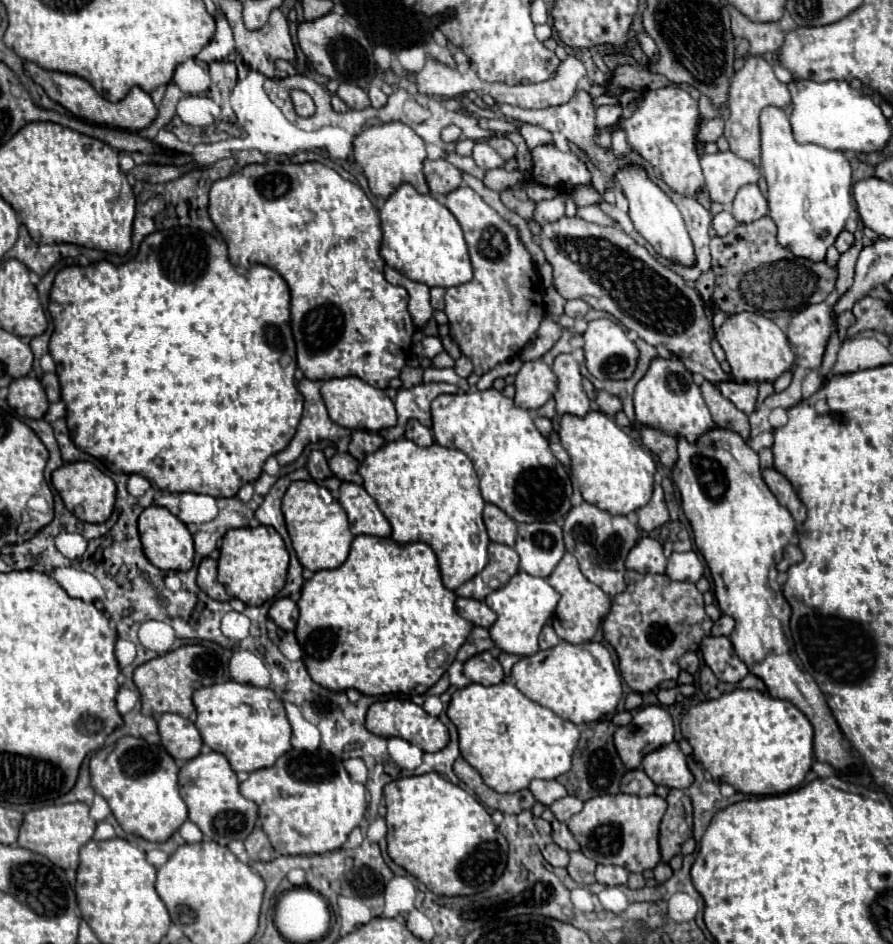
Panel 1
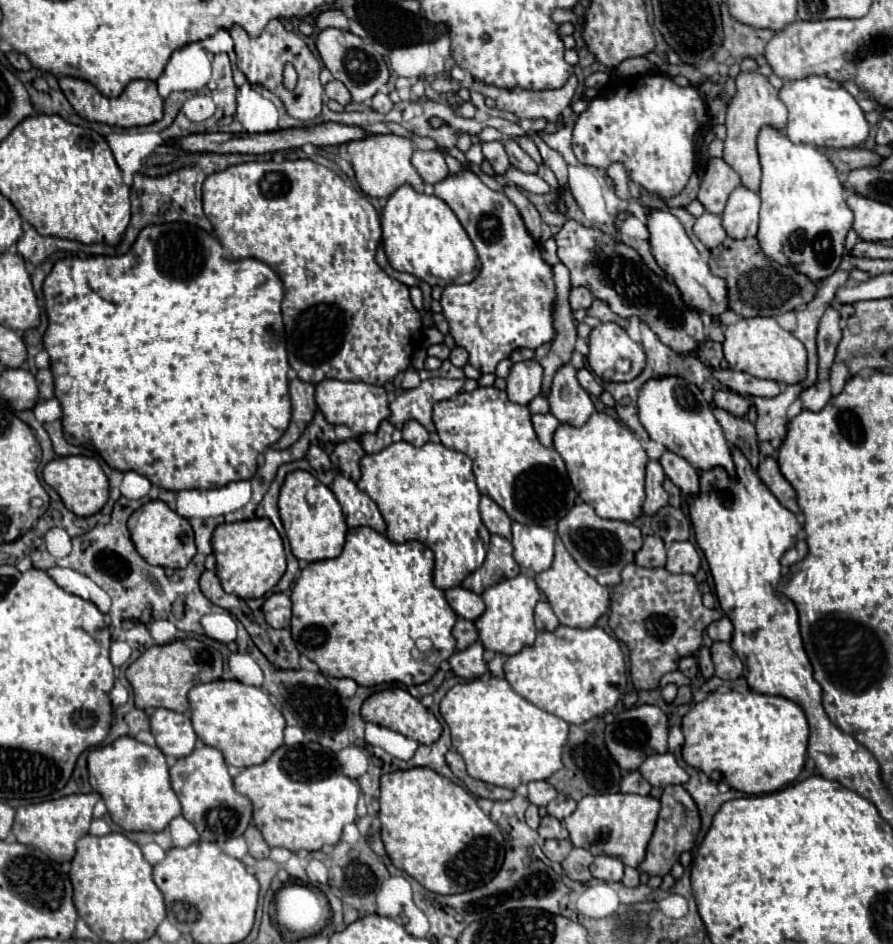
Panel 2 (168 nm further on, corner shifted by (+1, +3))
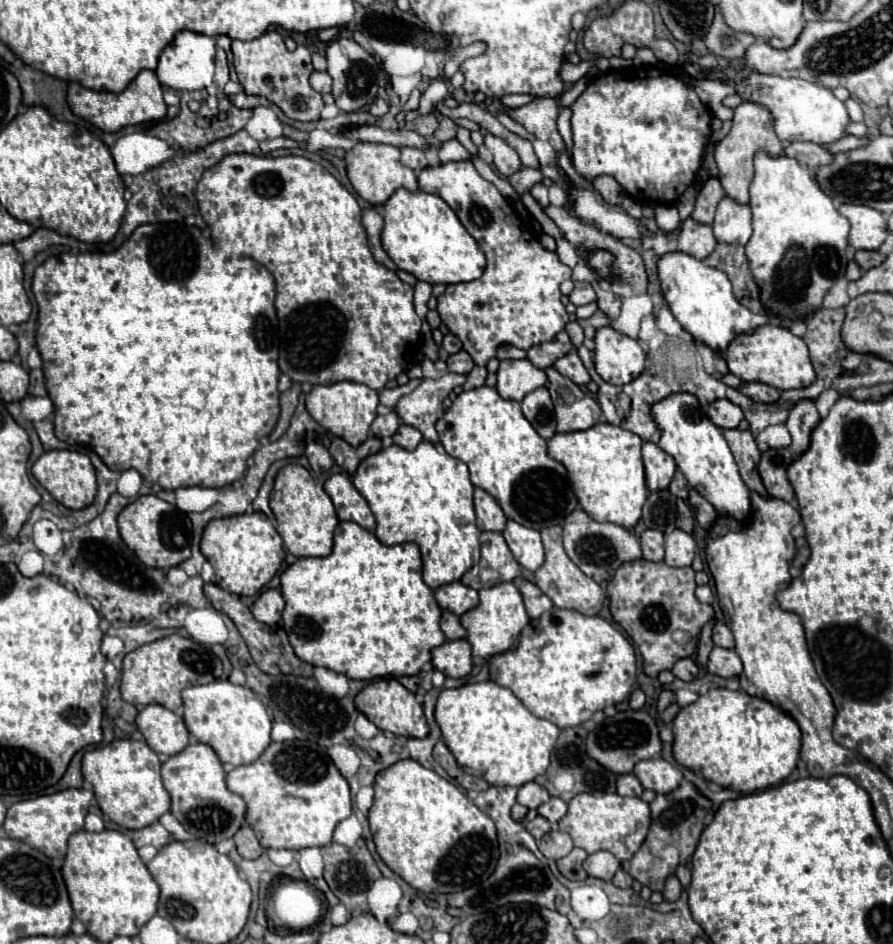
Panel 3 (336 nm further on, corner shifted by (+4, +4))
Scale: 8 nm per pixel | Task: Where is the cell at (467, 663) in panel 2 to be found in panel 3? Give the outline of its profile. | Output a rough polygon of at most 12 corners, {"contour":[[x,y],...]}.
{"contour":[[446,640],[432,650],[432,666],[450,678],[472,670],[466,640]]}

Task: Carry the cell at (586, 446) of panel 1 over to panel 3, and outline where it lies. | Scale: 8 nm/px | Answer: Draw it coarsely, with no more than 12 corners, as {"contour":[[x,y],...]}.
{"contour":[[602,422],[554,434],[592,520],[628,530],[648,496],[640,436]]}

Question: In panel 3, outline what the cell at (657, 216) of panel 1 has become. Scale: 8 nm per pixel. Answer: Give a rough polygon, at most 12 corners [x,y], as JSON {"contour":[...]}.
{"contour":[[682,252],[658,262],[664,300],[716,354],[772,322],[724,272]]}

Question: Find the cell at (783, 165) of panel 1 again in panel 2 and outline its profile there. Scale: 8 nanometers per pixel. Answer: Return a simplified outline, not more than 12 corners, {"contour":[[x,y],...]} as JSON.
{"contour":[[761,127],[757,231],[817,283],[853,225],[819,147]]}

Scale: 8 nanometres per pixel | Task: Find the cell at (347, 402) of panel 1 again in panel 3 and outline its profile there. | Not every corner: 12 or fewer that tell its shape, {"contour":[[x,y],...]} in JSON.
{"contour":[[314,386],[308,414],[350,446],[368,438],[378,392]]}

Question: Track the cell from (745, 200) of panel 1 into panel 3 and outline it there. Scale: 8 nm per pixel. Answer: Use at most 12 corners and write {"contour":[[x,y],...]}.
{"contour":[[722,198],[714,236],[726,244],[746,244],[752,234],[748,206]]}

